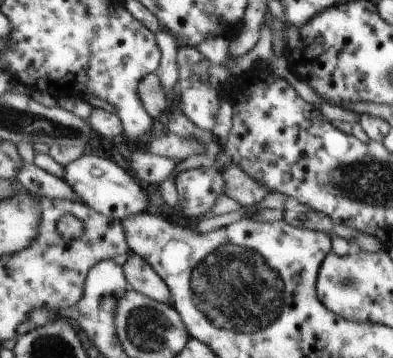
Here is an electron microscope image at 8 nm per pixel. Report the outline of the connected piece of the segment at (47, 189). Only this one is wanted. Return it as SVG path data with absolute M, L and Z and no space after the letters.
M24 162L17 178L27 192L51 199L72 199L82 201L82 197L70 187L68 181L46 172L35 164Z

